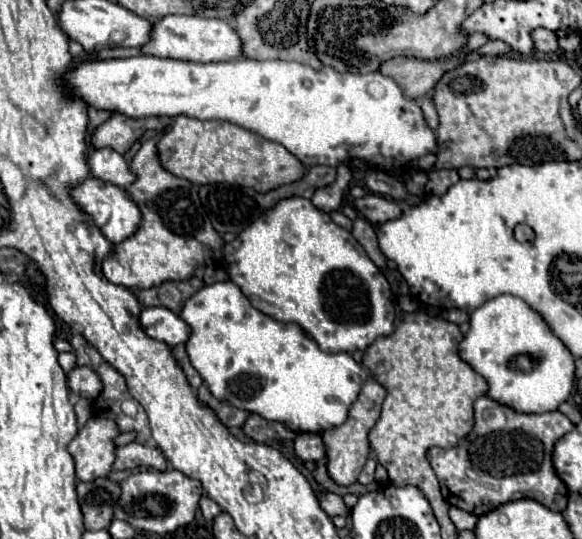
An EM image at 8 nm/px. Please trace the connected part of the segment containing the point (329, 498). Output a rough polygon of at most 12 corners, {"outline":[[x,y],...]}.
{"outline":[[319,493],[323,511],[329,517],[341,515],[349,521],[351,511],[343,497]]}

